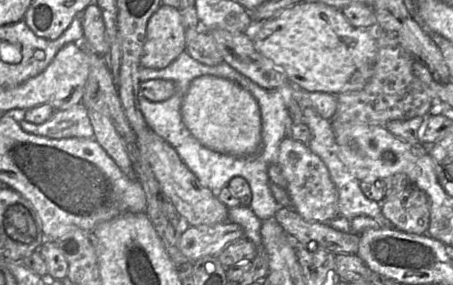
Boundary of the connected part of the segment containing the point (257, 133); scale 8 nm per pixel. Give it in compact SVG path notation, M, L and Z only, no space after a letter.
M211 75L192 80L181 104L182 121L204 147L221 154L254 154L261 142L261 115L256 99L233 81Z

